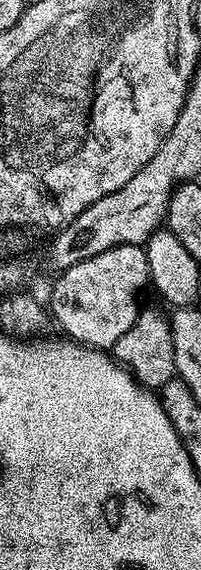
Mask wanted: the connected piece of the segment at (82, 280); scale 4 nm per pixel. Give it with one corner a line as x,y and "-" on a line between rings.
115,246
82,260
59,275
52,286
50,314
71,341
107,351
140,315
140,293
149,285
144,246

